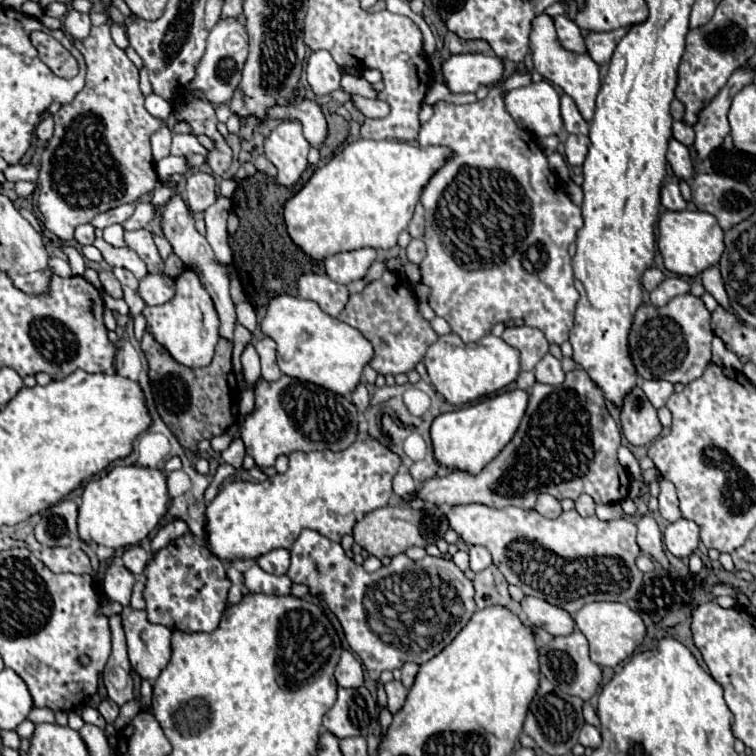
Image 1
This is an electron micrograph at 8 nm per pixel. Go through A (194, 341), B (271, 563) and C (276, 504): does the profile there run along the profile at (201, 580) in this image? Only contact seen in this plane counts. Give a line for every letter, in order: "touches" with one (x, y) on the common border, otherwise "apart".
A: apart
B: apart
C: touches (212, 553)

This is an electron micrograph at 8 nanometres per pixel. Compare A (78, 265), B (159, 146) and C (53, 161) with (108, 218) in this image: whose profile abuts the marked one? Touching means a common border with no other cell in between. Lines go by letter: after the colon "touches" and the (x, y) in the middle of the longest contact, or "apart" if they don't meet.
A: apart
B: apart
C: touches (112, 208)

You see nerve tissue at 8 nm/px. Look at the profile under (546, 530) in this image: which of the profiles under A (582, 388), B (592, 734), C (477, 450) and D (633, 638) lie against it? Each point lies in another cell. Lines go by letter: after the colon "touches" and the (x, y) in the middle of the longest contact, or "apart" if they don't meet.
A: touches (491, 506)
B: apart
C: apart
D: touches (600, 601)

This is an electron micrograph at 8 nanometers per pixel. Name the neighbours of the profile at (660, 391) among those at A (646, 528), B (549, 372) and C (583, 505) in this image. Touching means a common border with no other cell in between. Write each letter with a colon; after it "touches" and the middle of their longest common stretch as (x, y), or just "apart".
A: apart
B: apart
C: apart

